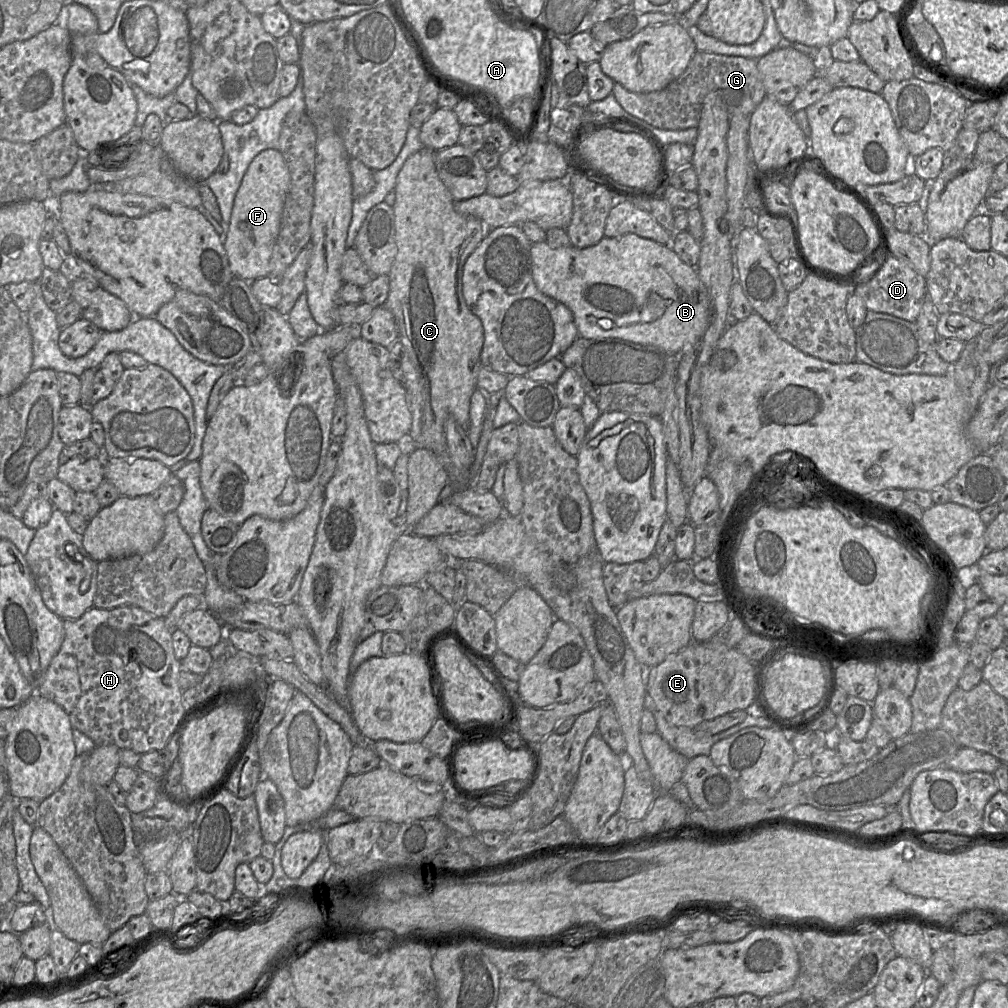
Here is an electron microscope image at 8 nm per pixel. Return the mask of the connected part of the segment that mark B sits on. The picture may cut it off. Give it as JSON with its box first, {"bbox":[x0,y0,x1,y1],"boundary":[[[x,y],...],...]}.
{"bbox":[530,234,710,355],"boundary":[[[624,234],[618,237],[603,237],[597,244],[586,248],[574,246],[552,248],[546,241],[532,243],[530,249],[532,277],[537,289],[544,295],[564,304],[573,314],[579,337],[586,339],[618,338],[636,344],[659,347],[671,354],[680,355],[686,347],[700,338],[709,323],[710,303],[707,289],[700,281],[696,268],[683,263],[669,245],[661,245],[653,240],[641,238],[636,234]]]}

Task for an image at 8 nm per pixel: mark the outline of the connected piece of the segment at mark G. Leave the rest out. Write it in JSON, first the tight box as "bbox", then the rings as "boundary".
{"bbox":[612,50,766,130],"boundary":[[[697,50],[685,71],[662,90],[649,93],[634,93],[617,82],[614,83],[612,90],[615,99],[627,113],[661,130],[696,128],[700,120],[703,100],[709,92],[716,92],[720,96],[729,117],[732,114],[750,115],[766,96],[762,77],[757,67],[757,60]]]}

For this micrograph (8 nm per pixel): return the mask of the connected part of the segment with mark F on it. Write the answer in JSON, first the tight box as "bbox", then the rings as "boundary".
{"bbox":[223,150,290,282],"boundary":[[[264,150],[250,164],[236,194],[229,230],[223,244],[234,278],[253,282],[268,277],[269,262],[281,229],[289,186],[290,172],[279,150]]]}

